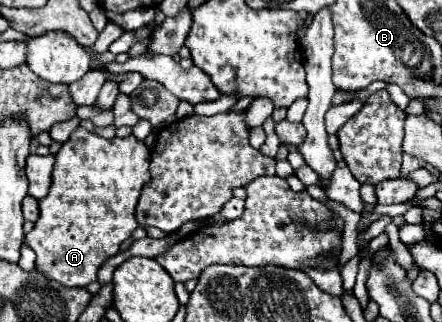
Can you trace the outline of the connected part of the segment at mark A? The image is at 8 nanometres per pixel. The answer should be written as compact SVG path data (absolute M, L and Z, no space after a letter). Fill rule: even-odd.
M77 128L55 156L49 194L39 200L39 218L33 230L25 234L23 244L37 254L35 270L67 288L85 288L87 284L95 282L97 270L103 266L103 262L115 256L121 242L127 240L139 226L135 220L135 206L147 180L149 148L135 140L135 136L105 140L93 132L87 132L85 128Z

